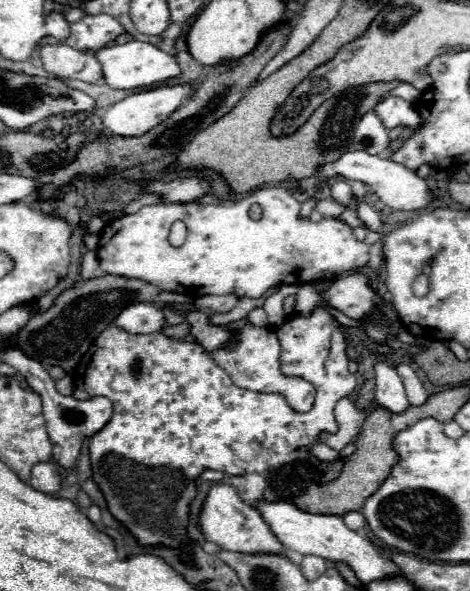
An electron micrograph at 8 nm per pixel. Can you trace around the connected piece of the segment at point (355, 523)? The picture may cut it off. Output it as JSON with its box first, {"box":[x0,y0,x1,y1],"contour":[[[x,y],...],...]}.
{"box":[343,511,365,531],"contour":[[[359,511],[345,513],[345,515],[343,515],[343,521],[345,521],[345,525],[347,525],[349,529],[353,529],[353,531],[357,531],[357,529],[361,529],[361,527],[365,525],[365,517],[363,517]]]}

